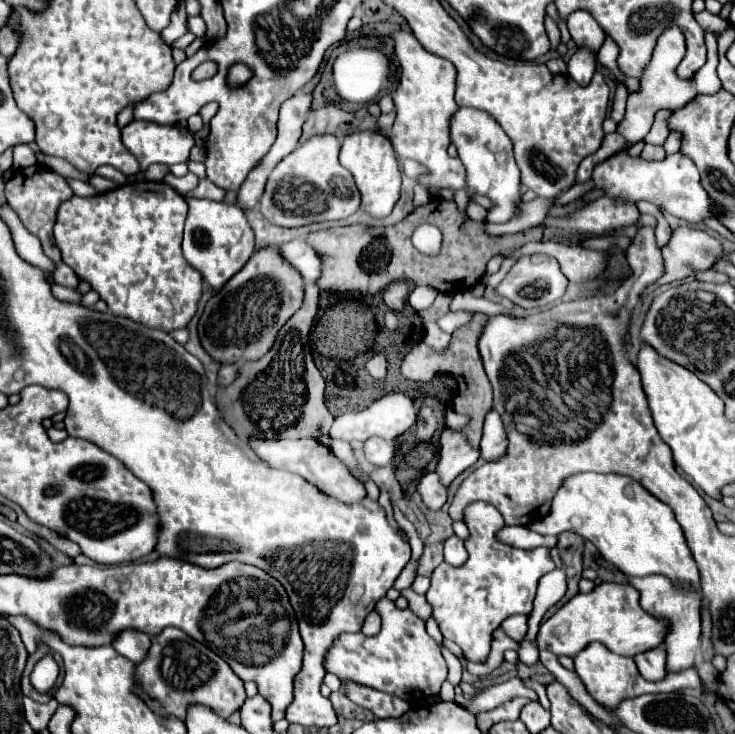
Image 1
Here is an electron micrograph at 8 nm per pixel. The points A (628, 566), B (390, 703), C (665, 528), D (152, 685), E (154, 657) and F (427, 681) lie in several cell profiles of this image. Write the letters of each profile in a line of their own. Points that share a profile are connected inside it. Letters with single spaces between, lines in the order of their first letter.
A C
B
D E
F

